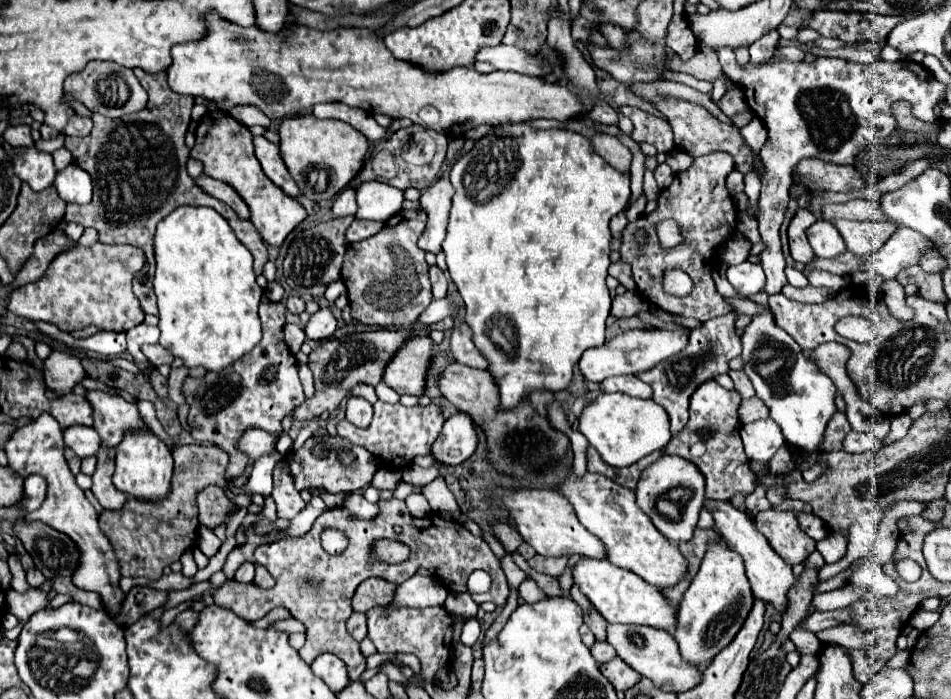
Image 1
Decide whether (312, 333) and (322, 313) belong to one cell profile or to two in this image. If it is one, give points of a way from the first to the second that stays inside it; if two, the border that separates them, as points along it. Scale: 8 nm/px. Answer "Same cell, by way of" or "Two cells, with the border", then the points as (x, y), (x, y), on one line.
Same cell, by way of (316, 323)

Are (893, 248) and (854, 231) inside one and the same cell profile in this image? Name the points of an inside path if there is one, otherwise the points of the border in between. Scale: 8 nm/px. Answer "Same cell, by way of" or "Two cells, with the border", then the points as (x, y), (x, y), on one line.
Two cells, with the border (863, 257), (878, 252), (883, 247), (883, 244), (885, 244), (885, 242), (887, 242), (887, 240), (889, 240), (889, 238), (897, 231), (897, 226)

